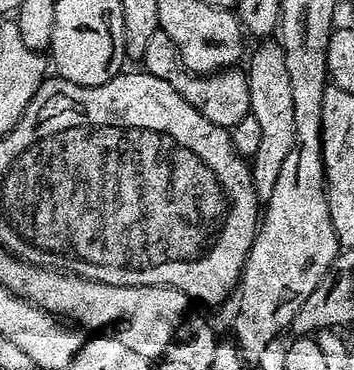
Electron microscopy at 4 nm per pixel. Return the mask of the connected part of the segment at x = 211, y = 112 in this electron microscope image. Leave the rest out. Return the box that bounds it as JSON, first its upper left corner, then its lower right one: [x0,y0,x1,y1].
[142,30,250,128]

